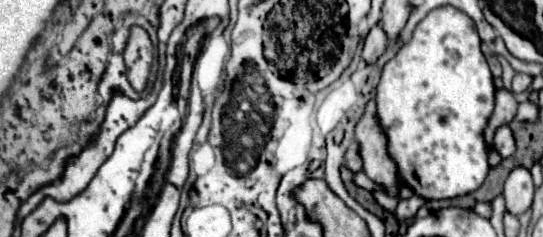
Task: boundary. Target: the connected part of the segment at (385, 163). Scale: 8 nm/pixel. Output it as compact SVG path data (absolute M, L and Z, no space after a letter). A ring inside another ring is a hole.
M370 101L366 107L364 117L372 117L368 121L360 121L362 125L358 127L358 143L360 143L360 155L364 159L364 173L386 187L388 195L396 195L398 193L398 185L394 179L394 163L392 157L388 153L388 141L386 135L382 133L380 125L378 125L378 117L376 117L376 103ZM366 129L366 133L364 133Z

